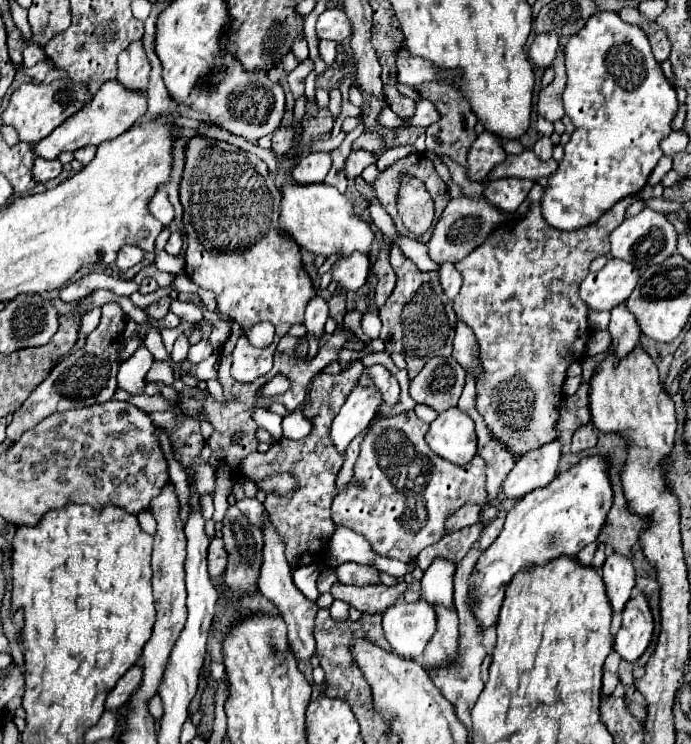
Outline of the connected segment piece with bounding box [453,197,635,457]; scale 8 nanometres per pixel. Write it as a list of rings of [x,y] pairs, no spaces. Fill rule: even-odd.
[[[635,197],[621,199],[615,203],[615,207],[611,207],[611,211],[603,213],[597,223],[577,231],[559,231],[547,227],[539,203],[531,203],[525,219],[519,219],[513,225],[501,225],[483,241],[483,245],[457,263],[457,271],[463,275],[463,287],[453,299],[455,313],[473,329],[479,343],[481,373],[477,377],[475,407],[485,419],[491,437],[509,447],[515,457],[521,457],[557,439],[557,429],[553,427],[559,421],[559,403],[563,401],[567,367],[585,359],[587,343],[591,339],[587,323],[589,307],[579,299],[579,283],[587,277],[591,261],[609,253],[609,233],[621,225],[627,207],[633,201]]]

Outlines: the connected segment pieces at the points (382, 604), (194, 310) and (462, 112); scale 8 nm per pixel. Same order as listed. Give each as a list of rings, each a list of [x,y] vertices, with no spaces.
[[[337,583],[331,587],[331,595],[333,595],[333,599],[341,599],[361,613],[383,613],[397,599],[399,601],[403,599],[405,589],[407,589],[405,583],[397,583],[395,587],[387,587],[383,583],[369,585],[369,587]]]
[[[173,301],[171,303],[171,311],[183,321],[183,323],[191,323],[191,325],[197,325],[203,321],[203,311],[199,305],[193,305],[193,303],[181,303],[181,301]]]
[[[431,81],[431,83],[423,83],[415,89],[423,99],[429,99],[435,109],[439,111],[441,119],[433,125],[427,127],[427,149],[435,151],[437,155],[447,155],[451,157],[453,161],[457,161],[459,165],[467,167],[467,151],[471,147],[471,143],[475,141],[475,123],[477,123],[477,117],[473,115],[473,111],[469,109],[469,103],[463,99],[463,95],[459,91],[455,91],[455,87],[449,87],[445,83],[437,83],[437,81]]]

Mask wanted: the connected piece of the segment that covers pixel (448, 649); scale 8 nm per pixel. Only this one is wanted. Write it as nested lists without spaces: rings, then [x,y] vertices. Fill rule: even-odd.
[[[433,607],[437,615],[437,631],[431,637],[431,643],[427,643],[427,651],[423,651],[423,665],[435,667],[445,665],[451,659],[455,659],[455,645],[457,645],[457,615],[449,607]]]

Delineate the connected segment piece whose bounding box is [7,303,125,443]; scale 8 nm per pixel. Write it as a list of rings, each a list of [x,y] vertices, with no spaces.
[[[117,303],[103,305],[101,323],[87,337],[85,347],[67,355],[67,359],[63,359],[51,371],[51,375],[31,393],[31,397],[13,413],[13,421],[11,425],[7,425],[7,437],[15,443],[21,439],[25,431],[33,429],[37,423],[41,423],[45,417],[57,411],[89,407],[111,399],[117,389],[117,371],[119,371],[117,351],[123,345],[123,331],[125,331],[125,313],[121,311],[121,307]]]

